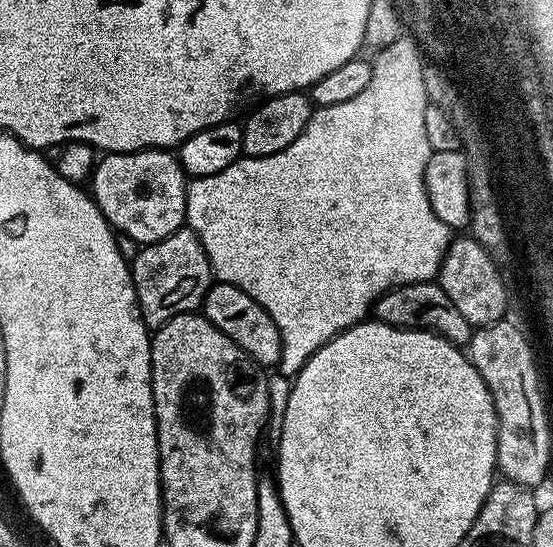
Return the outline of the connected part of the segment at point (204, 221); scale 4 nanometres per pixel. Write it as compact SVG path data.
M400 35L389 47L378 50L371 67L371 78L367 86L353 95L353 99L345 99L345 103L333 103L333 107L319 107L312 112L309 123L289 147L264 157L238 157L225 171L217 171L217 175L196 177L187 187L187 219L186 228L191 229L201 239L205 247L205 255L211 264L211 271L216 282L224 281L252 297L277 323L277 331L281 335L281 359L277 369L294 378L301 366L317 352L327 341L332 341L338 333L359 324L372 312L375 300L395 289L399 285L435 281L439 276L439 268L447 248L453 240L453 232L435 214L431 201L427 198L428 186L423 183L427 160L432 155L429 139L425 139L425 111L429 104L427 92L423 86L423 70L425 63L419 59L421 49L410 41L407 35Z

